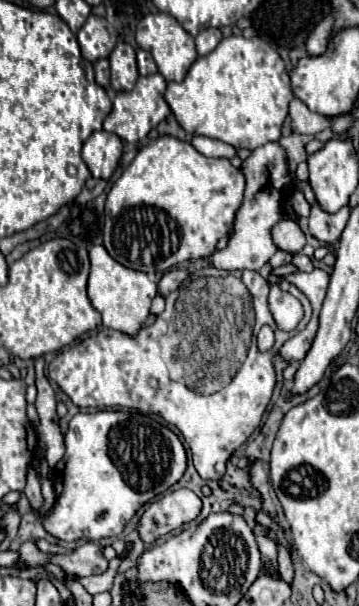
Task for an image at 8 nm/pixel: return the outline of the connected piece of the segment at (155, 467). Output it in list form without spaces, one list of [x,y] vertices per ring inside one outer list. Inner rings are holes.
[[[95,411],[77,413],[69,421],[65,433],[65,455],[53,473],[59,475],[61,483],[55,483],[55,509],[45,517],[45,529],[63,541],[89,539],[97,541],[103,537],[115,537],[123,531],[125,523],[135,511],[151,501],[153,497],[175,485],[187,469],[187,453],[181,439],[165,425],[139,411]]]

